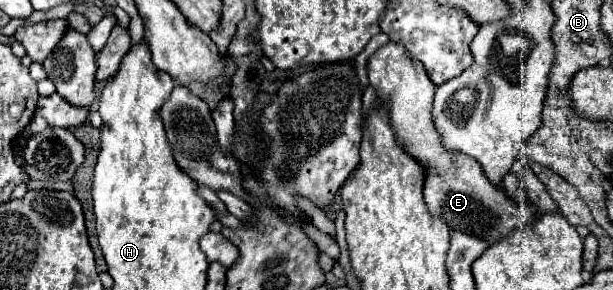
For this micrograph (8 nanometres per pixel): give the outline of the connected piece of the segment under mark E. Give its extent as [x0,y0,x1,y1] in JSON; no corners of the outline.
[368,42,534,244]

